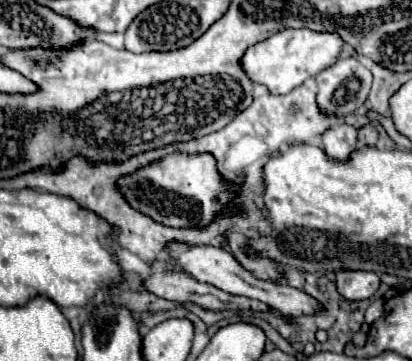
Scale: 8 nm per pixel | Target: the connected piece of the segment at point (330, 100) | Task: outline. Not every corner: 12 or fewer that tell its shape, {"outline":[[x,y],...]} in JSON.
{"outline":[[342,57],[316,77],[322,113],[346,117],[366,101],[372,73]]}

